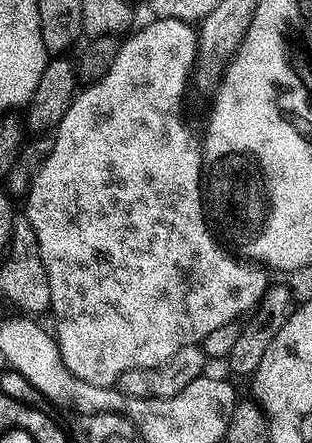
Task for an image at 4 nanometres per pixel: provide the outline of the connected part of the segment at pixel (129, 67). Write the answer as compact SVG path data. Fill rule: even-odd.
M162 16L153 18L150 24L139 28L120 41L115 62L111 62L107 74L74 95L67 114L63 114L55 129L49 157L34 174L33 185L29 187L23 200L23 214L31 222L31 230L35 230L35 238L39 238L39 254L47 270L47 282L51 286L49 306L51 317L57 323L55 335L59 354L67 370L71 370L75 378L83 378L83 382L91 382L91 386L108 388L114 387L127 370L159 366L159 362L167 362L167 358L179 354L183 346L200 345L201 340L211 330L240 321L257 307L271 283L270 273L262 265L240 259L222 247L213 229L209 227L205 208L201 205L201 144L198 137L196 140L189 133L185 120L181 117L181 98L185 94L185 84L187 88L193 63L197 58L197 34L194 25Z

